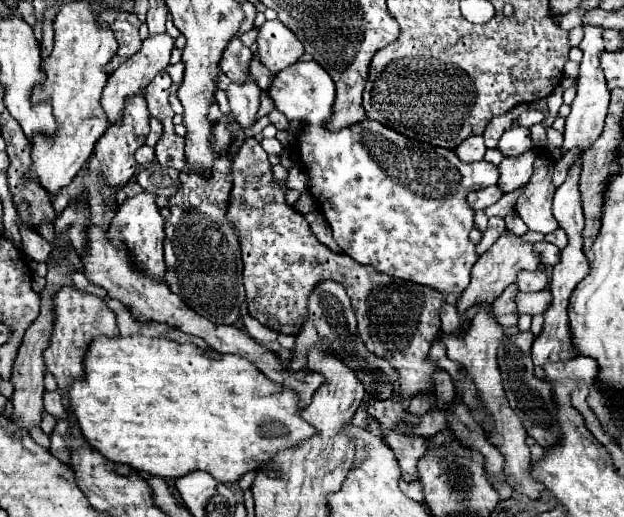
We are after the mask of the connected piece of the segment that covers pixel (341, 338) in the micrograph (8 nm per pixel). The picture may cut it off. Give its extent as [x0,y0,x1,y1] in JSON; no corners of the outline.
[291,281,397,399]

